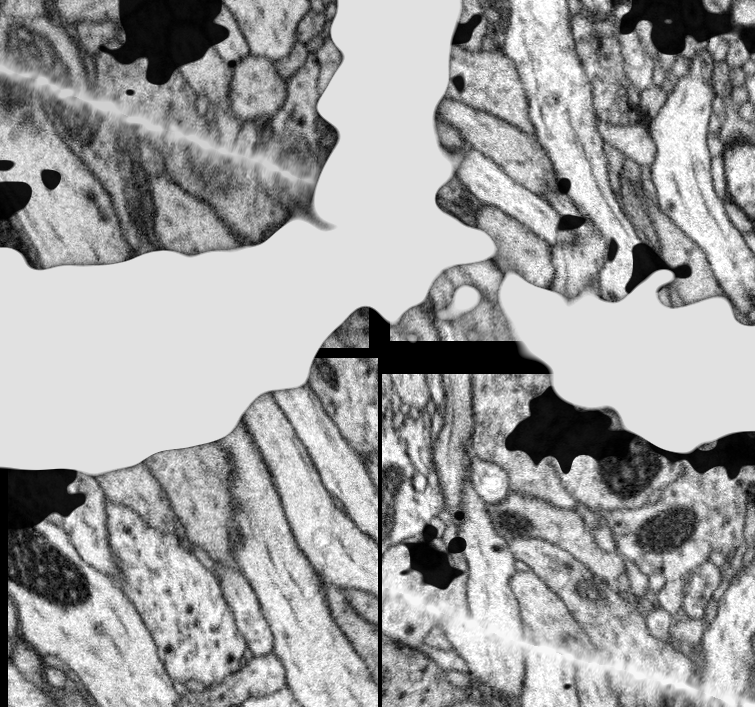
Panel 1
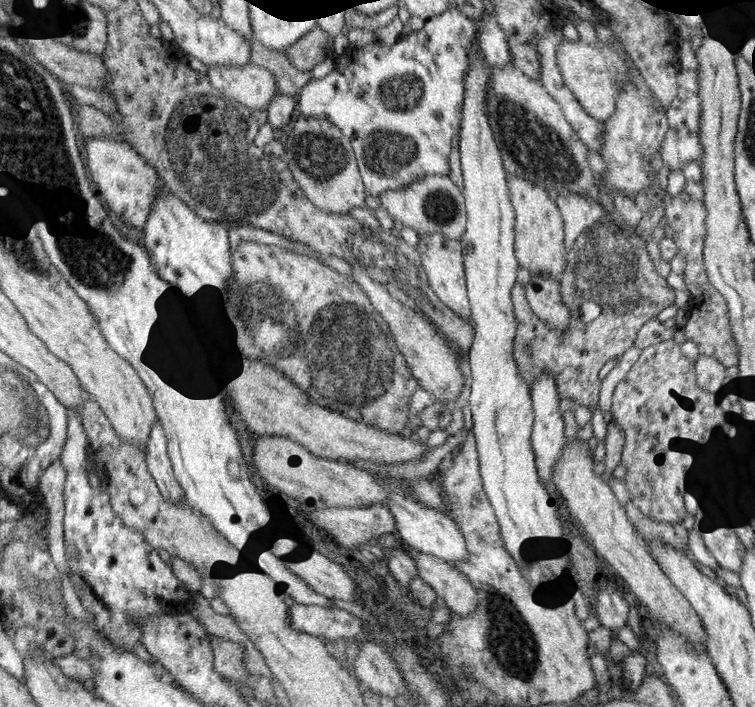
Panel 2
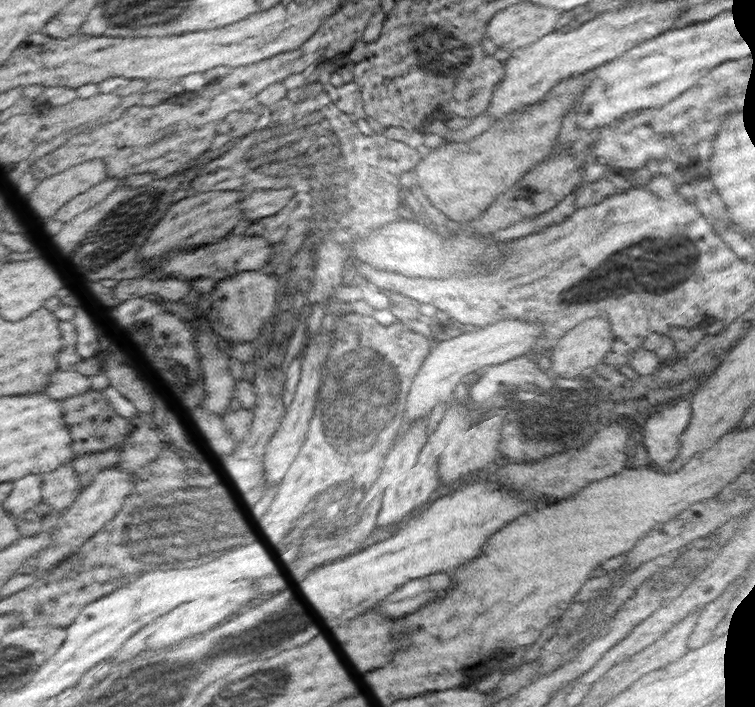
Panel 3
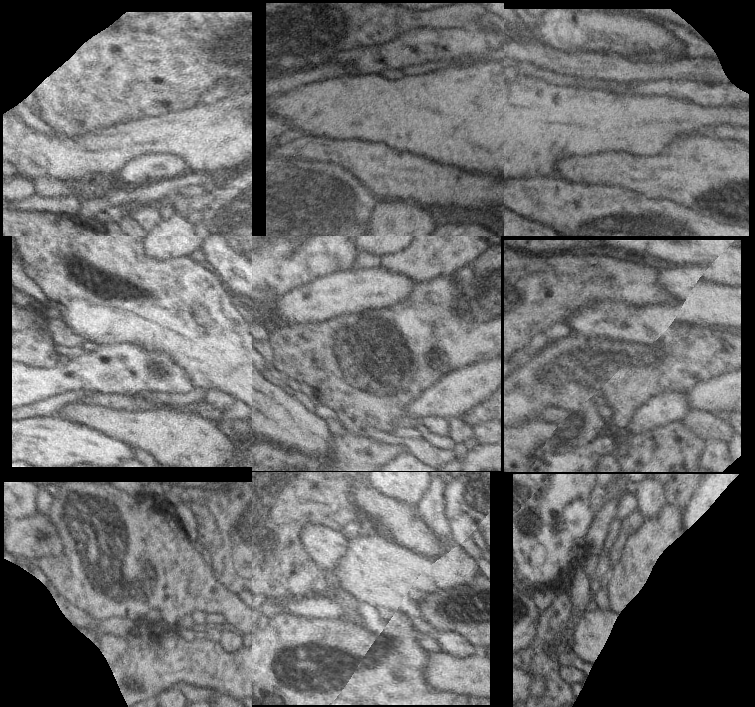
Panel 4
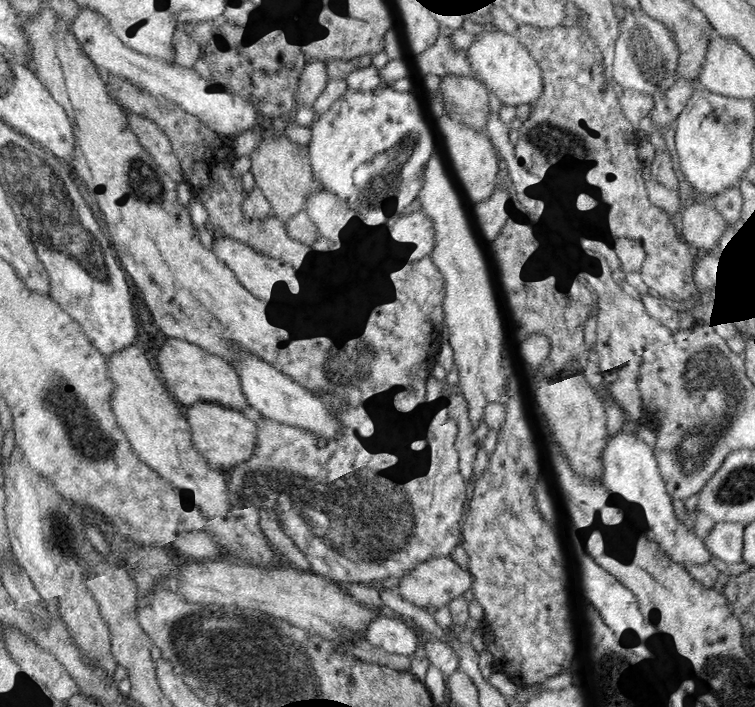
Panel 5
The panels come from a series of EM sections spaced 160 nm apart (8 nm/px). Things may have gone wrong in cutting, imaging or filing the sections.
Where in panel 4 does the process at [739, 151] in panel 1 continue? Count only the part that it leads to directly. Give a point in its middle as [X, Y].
[13, 496]

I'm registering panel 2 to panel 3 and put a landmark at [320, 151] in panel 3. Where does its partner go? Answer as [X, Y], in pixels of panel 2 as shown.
[597, 316]

